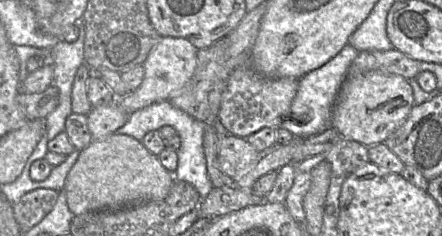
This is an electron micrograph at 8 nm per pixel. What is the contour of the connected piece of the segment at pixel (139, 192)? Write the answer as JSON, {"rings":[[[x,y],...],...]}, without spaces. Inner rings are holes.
{"rings":[[[113,133],[102,140],[93,140],[80,151],[63,189],[66,192],[68,208],[73,215],[80,215],[91,211],[115,211],[148,201],[162,200],[168,195],[173,181],[173,174],[165,169],[158,157],[142,142],[129,135]]]}

